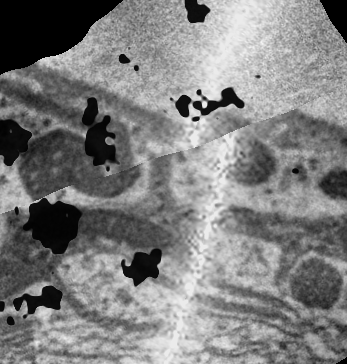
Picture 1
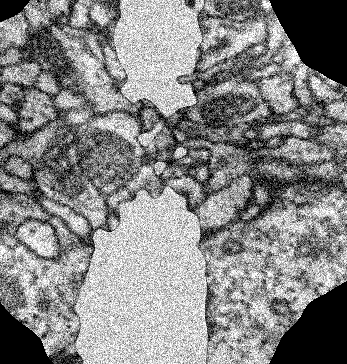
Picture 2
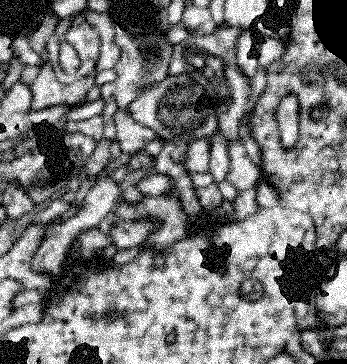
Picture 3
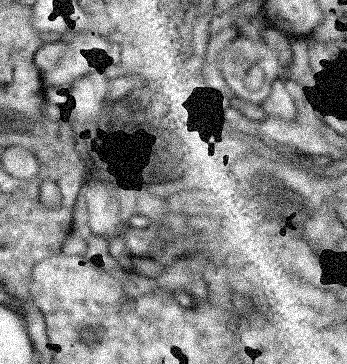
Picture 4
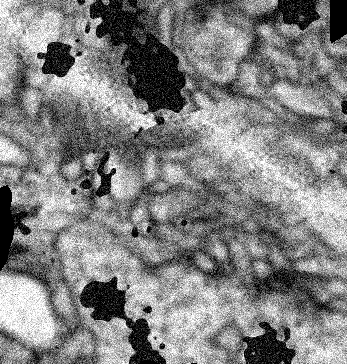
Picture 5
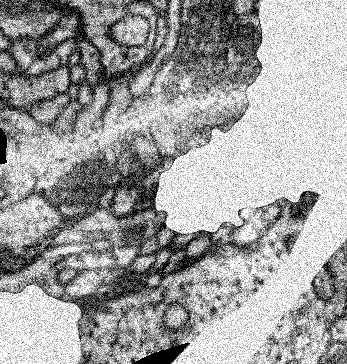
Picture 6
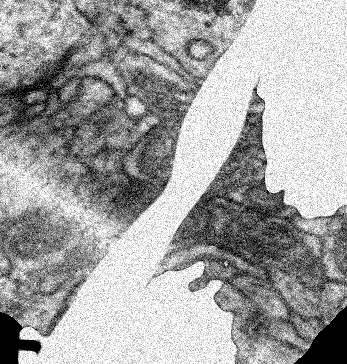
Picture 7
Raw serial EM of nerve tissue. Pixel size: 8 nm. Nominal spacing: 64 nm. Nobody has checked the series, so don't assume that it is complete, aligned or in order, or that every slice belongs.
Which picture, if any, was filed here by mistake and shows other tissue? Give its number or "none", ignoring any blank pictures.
1

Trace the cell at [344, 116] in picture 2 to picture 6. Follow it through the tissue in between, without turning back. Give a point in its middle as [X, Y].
[38, 278]

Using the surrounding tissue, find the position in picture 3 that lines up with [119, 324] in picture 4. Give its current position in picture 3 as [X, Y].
[226, 281]

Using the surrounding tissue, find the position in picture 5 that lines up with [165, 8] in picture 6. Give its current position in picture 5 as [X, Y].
[170, 27]

